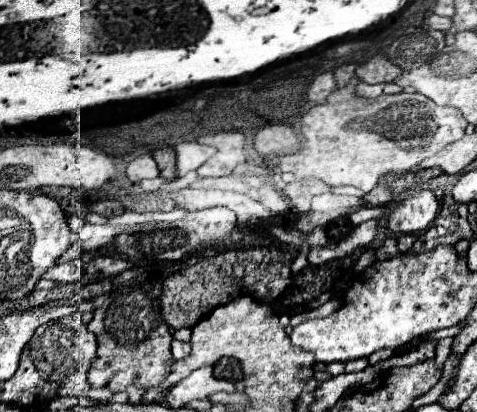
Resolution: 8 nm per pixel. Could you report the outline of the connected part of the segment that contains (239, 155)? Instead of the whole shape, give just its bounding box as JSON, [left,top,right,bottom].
[196,132,246,176]

